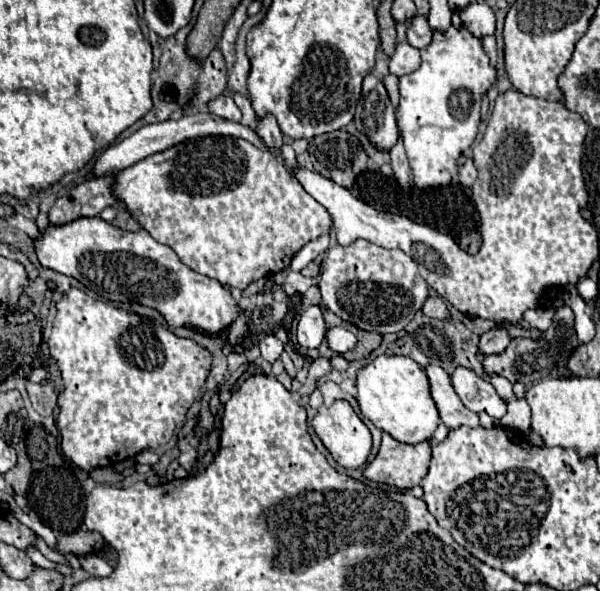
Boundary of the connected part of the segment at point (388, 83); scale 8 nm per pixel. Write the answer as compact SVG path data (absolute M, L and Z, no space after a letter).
M386 75L382 81L384 81L384 87L388 89L390 101L392 101L394 107L396 107L396 105L398 105L398 99L400 99L400 93L398 93L398 77L396 77L396 75Z

